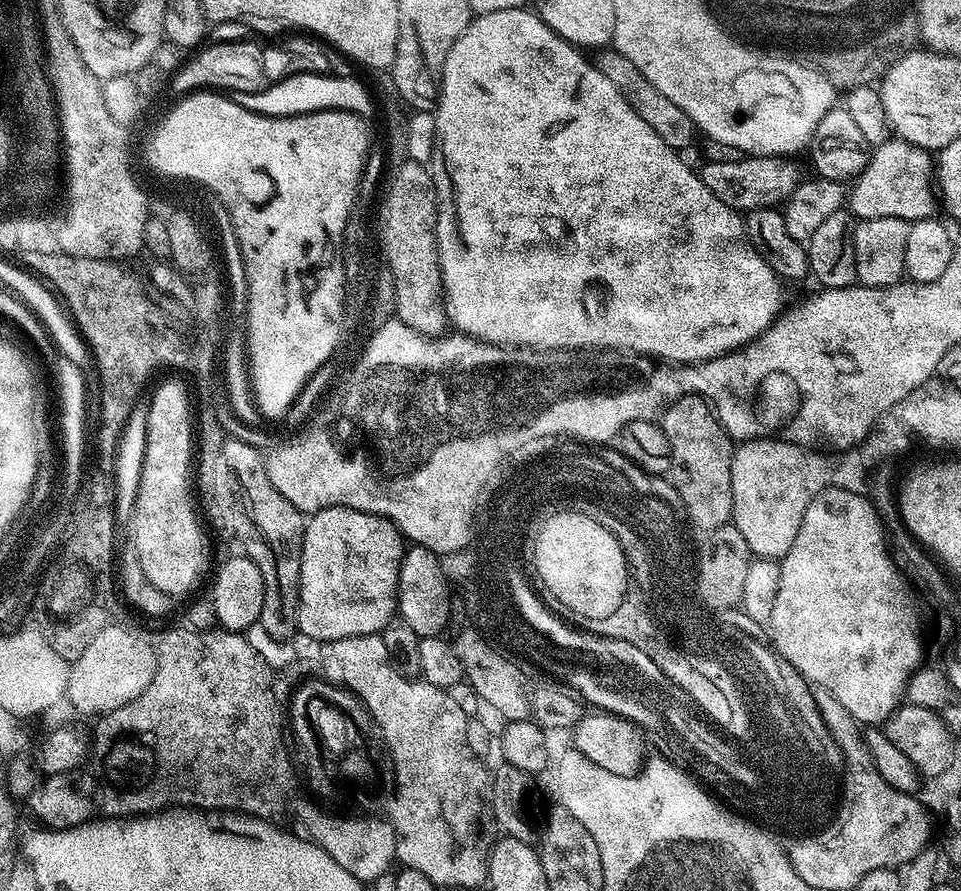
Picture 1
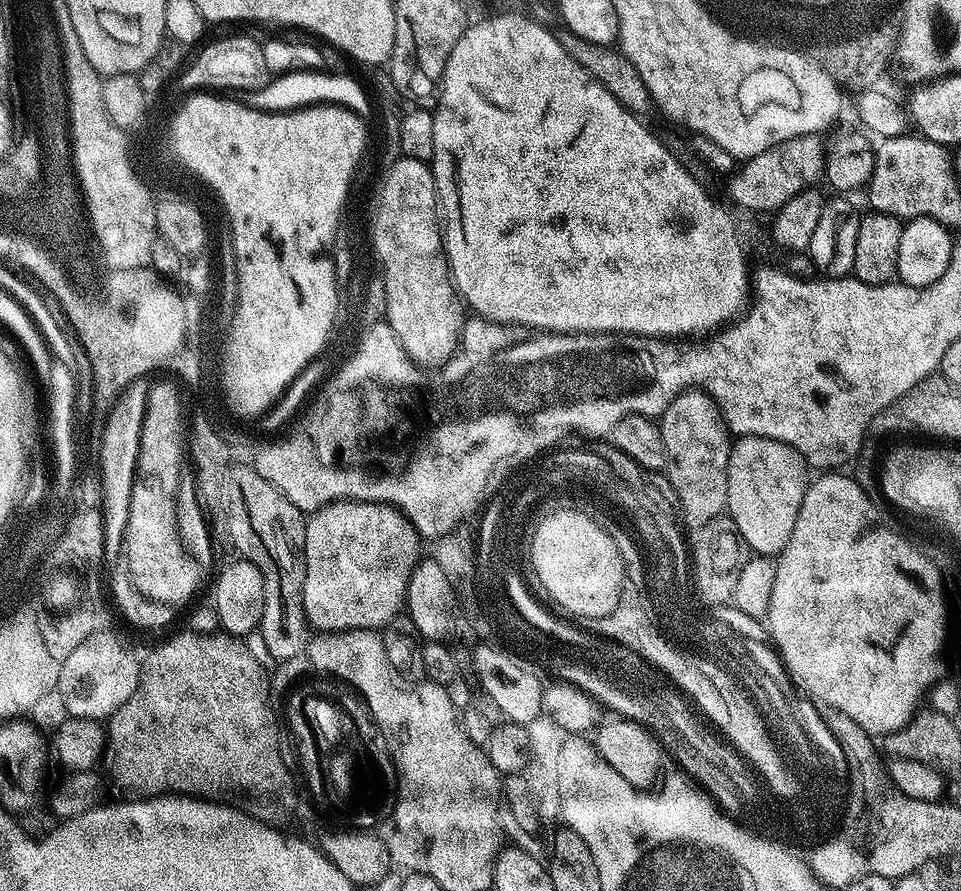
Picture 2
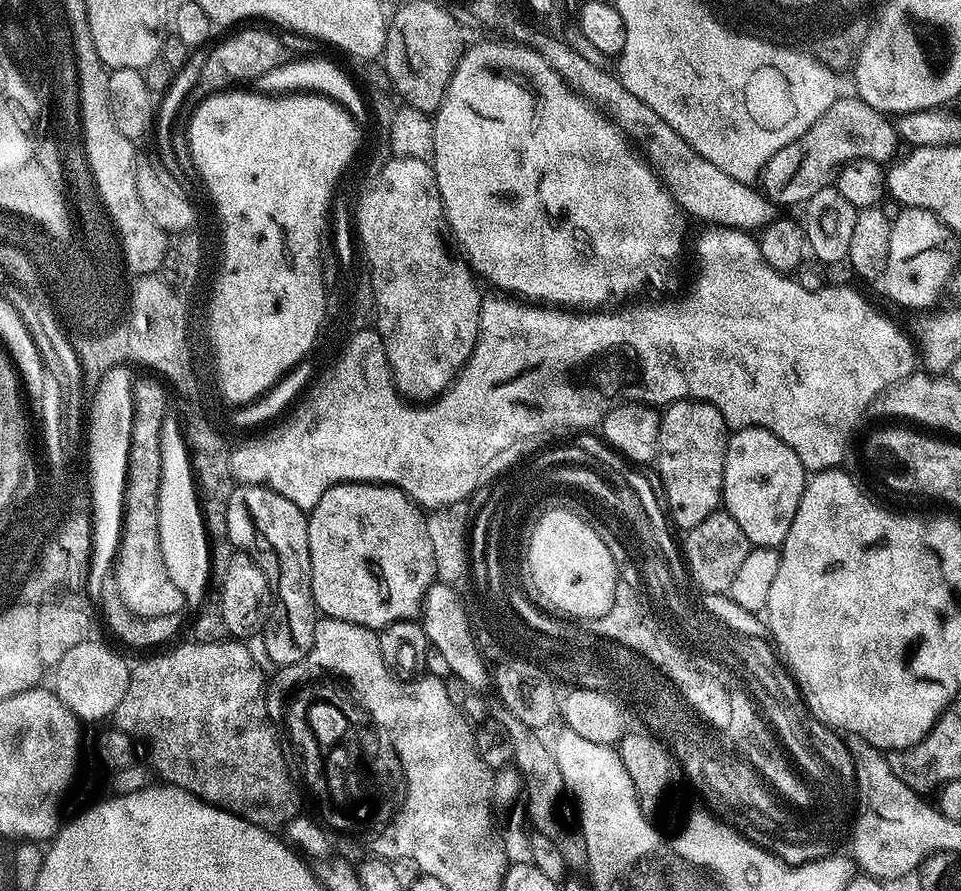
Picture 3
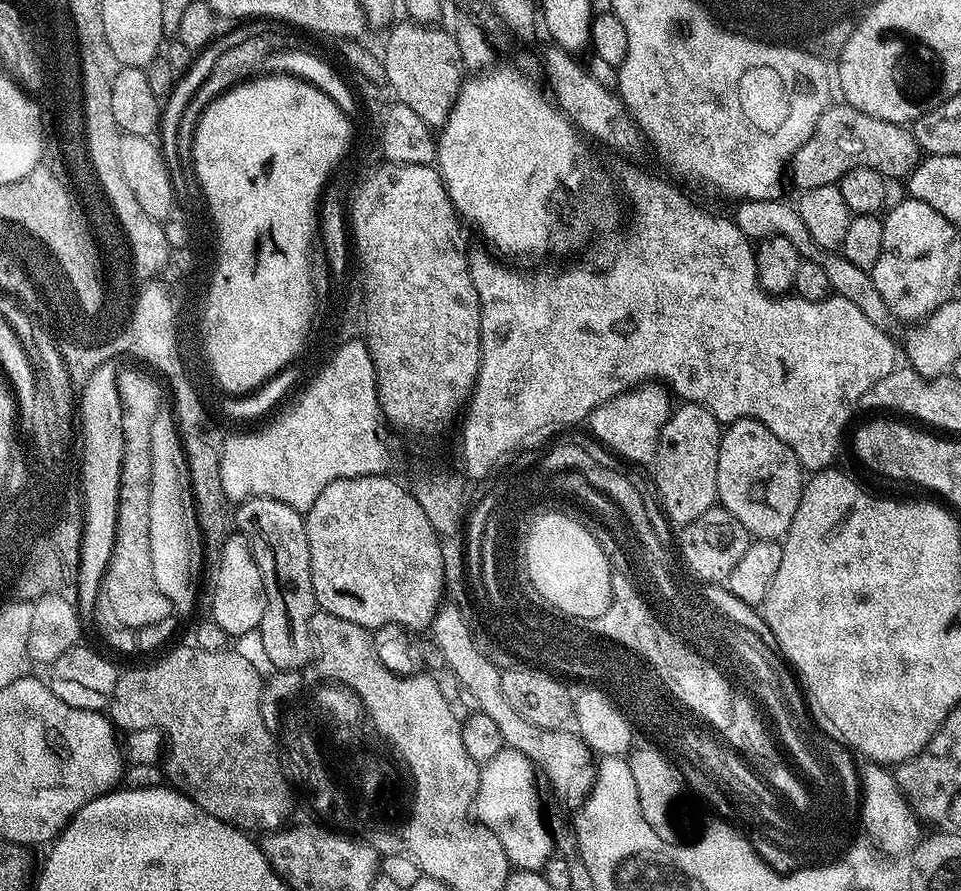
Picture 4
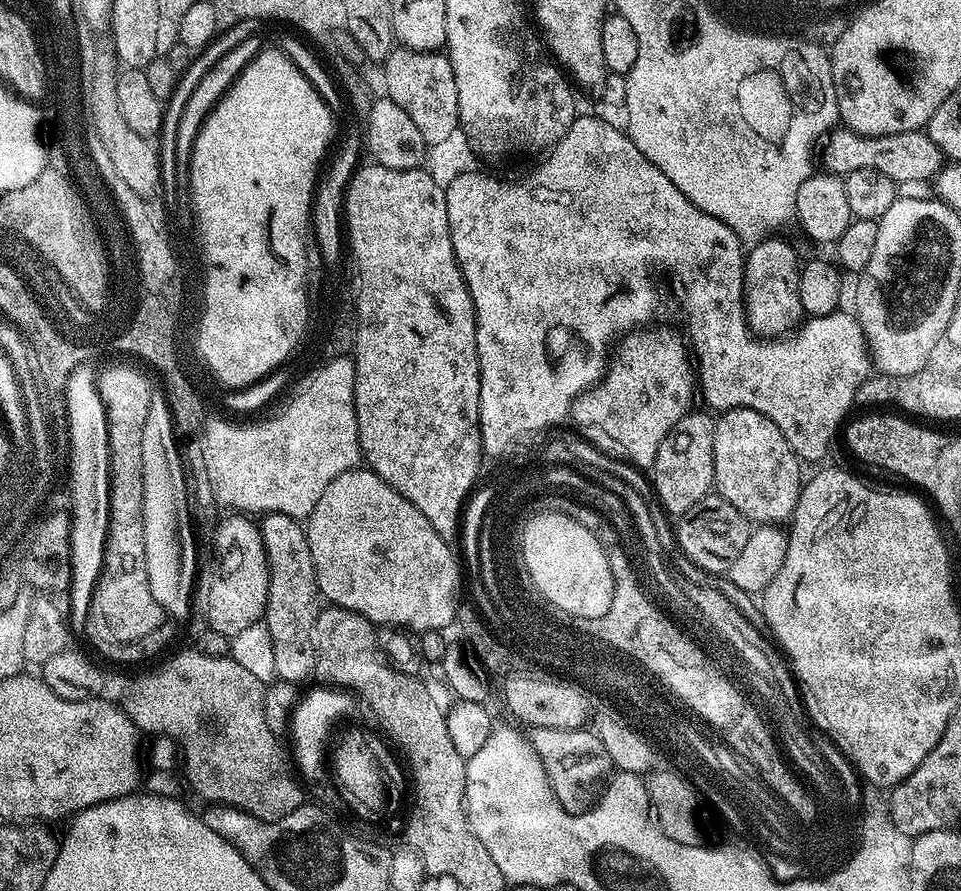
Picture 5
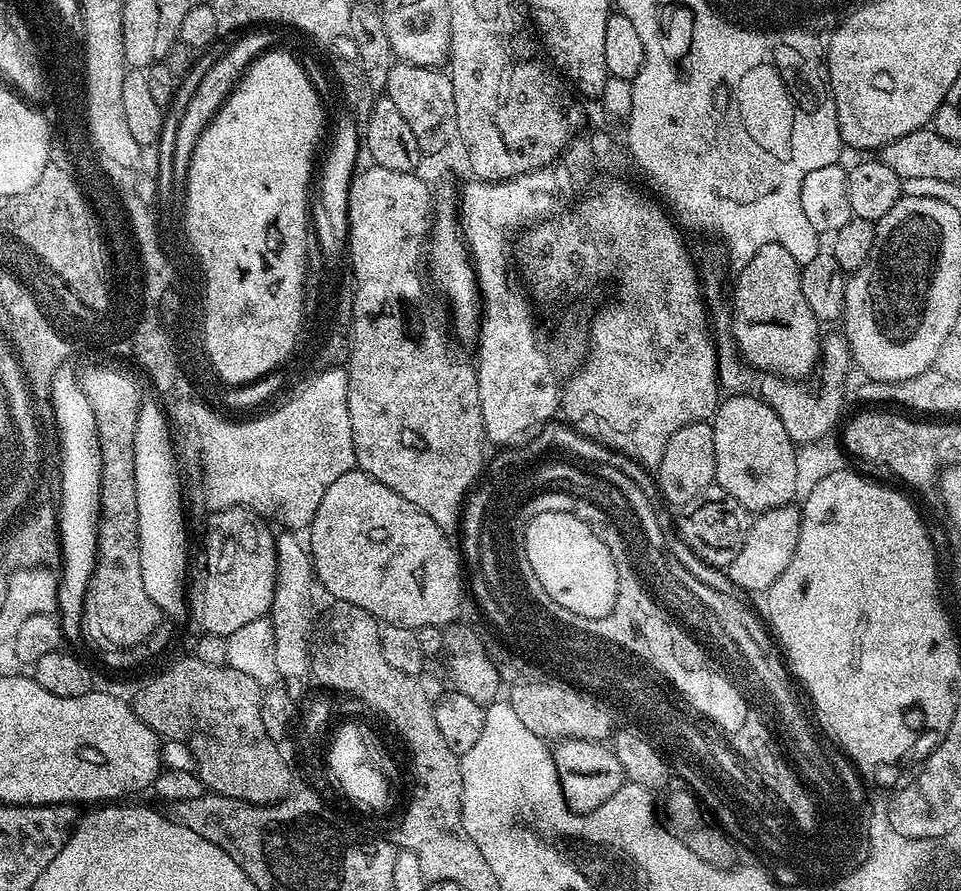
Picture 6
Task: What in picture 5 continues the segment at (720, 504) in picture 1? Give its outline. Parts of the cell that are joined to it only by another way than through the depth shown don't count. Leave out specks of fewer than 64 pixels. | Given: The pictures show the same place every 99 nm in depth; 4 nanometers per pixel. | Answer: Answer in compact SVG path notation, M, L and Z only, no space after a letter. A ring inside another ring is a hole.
M689 410L662 438L662 446L658 446L658 458L654 458L650 469L652 487L656 489L656 497L662 502L669 517L679 518L690 510L714 488L714 430L716 420L708 417L707 411Z

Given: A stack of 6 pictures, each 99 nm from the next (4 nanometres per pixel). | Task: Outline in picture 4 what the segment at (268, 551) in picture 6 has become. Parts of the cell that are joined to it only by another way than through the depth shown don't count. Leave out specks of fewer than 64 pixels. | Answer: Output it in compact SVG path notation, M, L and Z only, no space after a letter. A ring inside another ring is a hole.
M225 535L222 558L216 568L214 583L216 585L212 588L210 619L218 622L218 626L222 626L222 630L226 630L229 638L257 631L262 622L262 614L266 610L266 590L260 567L258 562L254 562L254 554L248 545L246 536Z

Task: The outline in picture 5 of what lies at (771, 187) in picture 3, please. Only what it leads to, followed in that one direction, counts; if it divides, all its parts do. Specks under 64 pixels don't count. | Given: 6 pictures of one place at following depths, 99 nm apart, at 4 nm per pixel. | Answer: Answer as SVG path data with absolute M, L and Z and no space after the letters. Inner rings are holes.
M840 126L827 133L823 144L823 171L841 178L849 176L854 170L879 170L897 184L918 179L931 181L942 167L942 153L924 130L885 136L863 136L847 126Z

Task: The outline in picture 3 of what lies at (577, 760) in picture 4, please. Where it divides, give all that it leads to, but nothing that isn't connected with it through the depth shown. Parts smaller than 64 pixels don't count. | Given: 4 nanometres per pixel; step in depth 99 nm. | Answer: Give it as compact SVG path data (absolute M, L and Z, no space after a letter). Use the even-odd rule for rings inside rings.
M433 582L424 590L424 598L419 621L426 630L429 645L446 657L453 676L459 676L469 690L476 690L479 684L488 684L490 668L484 665L485 657L473 636L473 621L469 619L469 609L460 601L461 593L455 588Z

